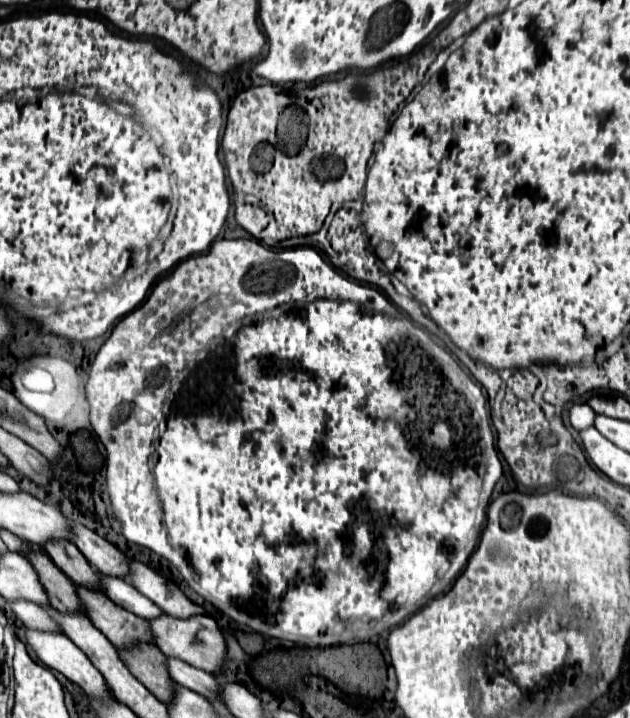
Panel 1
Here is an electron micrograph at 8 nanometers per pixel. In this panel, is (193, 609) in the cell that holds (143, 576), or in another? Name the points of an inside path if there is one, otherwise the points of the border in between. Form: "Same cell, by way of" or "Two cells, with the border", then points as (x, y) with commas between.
Same cell, by way of (165, 605)

